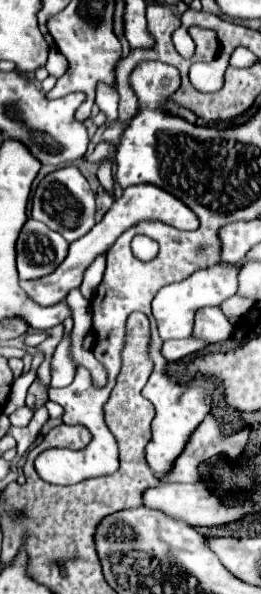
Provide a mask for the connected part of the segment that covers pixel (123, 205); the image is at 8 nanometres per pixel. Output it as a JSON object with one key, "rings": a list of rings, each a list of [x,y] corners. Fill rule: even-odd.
{"rings":[[[138,184],[138,186],[128,186],[124,188],[122,196],[114,200],[112,208],[104,214],[104,218],[82,238],[78,238],[76,242],[70,244],[68,256],[66,260],[50,274],[50,276],[42,276],[38,280],[28,280],[28,282],[20,282],[20,288],[28,294],[28,298],[32,298],[36,304],[40,306],[54,306],[58,302],[62,302],[70,290],[78,288],[82,282],[82,274],[84,270],[90,266],[90,262],[102,254],[108,252],[110,244],[114,244],[114,240],[130,226],[142,222],[142,220],[160,220],[166,222],[174,228],[180,230],[196,230],[198,228],[198,216],[174,194],[166,192],[164,188],[156,186],[156,184]]]}

